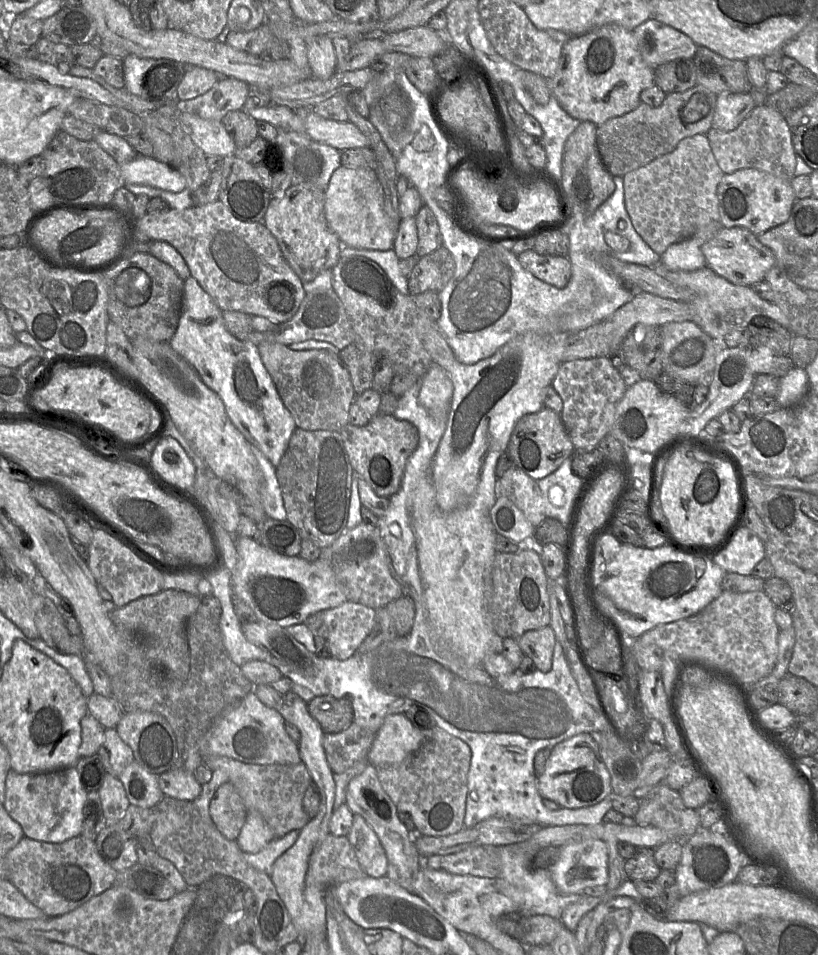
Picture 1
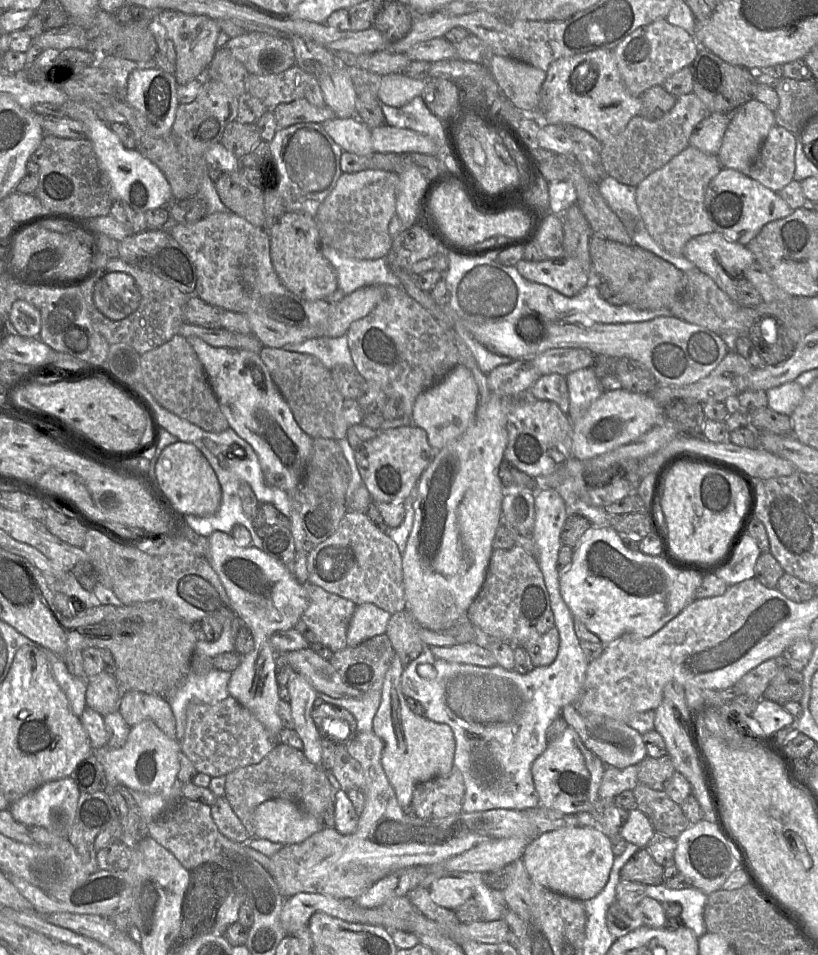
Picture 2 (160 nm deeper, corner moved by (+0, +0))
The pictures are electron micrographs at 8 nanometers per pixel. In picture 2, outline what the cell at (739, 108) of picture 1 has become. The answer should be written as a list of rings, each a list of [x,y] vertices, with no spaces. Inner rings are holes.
[[[711,113],[693,130],[689,145],[700,151],[718,155],[731,114]]]

